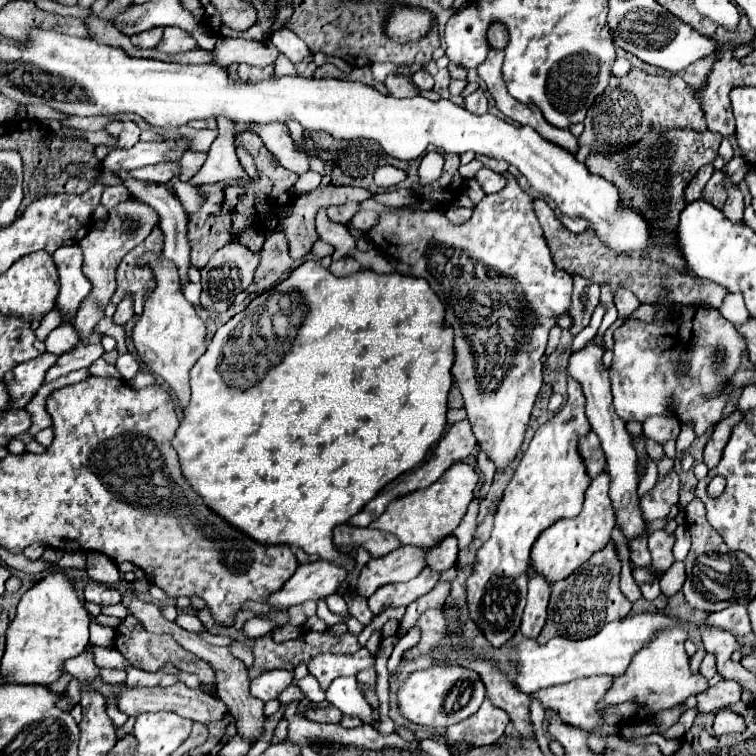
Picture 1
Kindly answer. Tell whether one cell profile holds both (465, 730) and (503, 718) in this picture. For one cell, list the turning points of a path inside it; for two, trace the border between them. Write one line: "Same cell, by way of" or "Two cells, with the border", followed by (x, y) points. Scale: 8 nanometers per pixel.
Same cell, by way of (473, 726)

